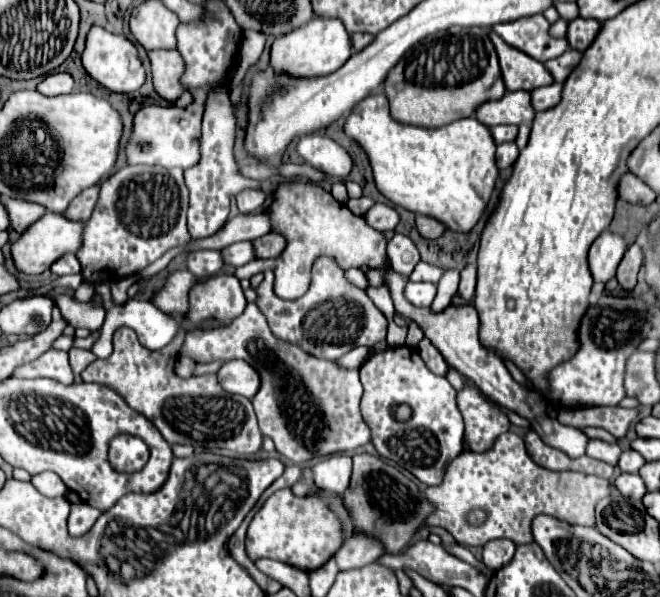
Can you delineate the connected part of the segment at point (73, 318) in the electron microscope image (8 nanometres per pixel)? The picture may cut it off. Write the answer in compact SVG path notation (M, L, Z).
M64 293L52 295L52 301L60 307L64 319L72 327L86 327L90 331L96 331L102 327L104 309L94 301L82 303L82 301L76 301L72 295L64 295Z

